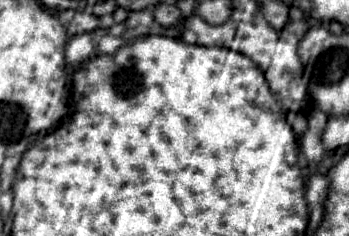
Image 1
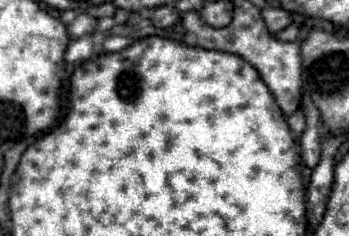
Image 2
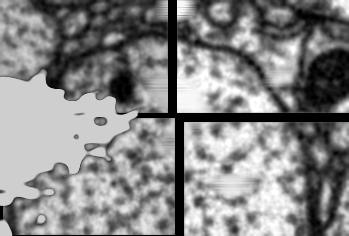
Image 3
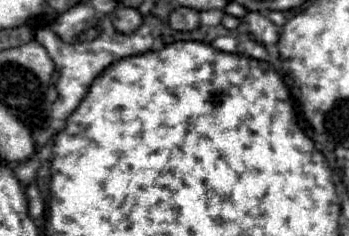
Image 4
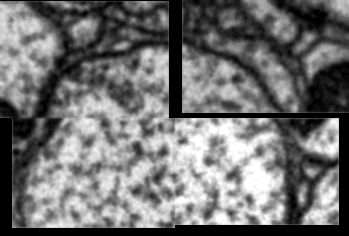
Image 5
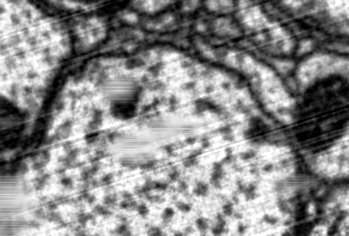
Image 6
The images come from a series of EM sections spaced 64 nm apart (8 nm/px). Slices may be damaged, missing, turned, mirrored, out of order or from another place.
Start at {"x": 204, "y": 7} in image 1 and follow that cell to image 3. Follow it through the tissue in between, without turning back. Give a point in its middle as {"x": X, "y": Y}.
{"x": 222, "y": 11}

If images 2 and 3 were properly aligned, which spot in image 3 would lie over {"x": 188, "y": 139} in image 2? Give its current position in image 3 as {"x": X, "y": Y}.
{"x": 197, "y": 142}

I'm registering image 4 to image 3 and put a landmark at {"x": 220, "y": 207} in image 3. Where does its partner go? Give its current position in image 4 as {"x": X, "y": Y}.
{"x": 137, "y": 204}

